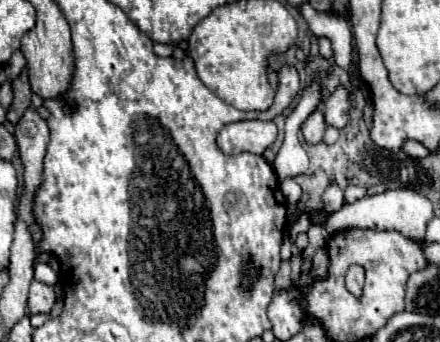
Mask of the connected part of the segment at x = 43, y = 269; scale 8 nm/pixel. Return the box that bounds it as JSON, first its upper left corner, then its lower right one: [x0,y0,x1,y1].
[34,261,56,285]

